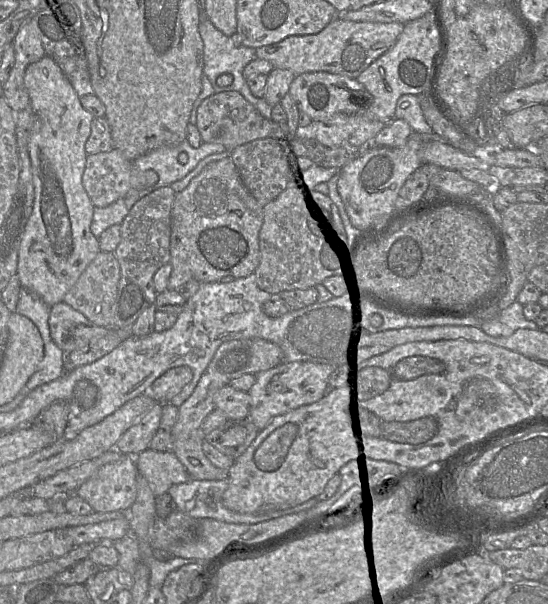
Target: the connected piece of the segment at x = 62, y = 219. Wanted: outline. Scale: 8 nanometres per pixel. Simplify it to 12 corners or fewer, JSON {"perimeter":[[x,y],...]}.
{"perimeter":[[60,67],[26,68],[34,204],[22,287],[52,307],[101,251],[82,182],[95,118]]}

